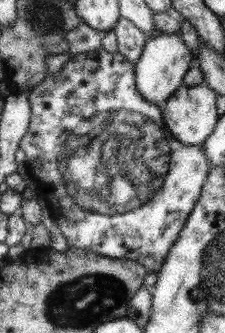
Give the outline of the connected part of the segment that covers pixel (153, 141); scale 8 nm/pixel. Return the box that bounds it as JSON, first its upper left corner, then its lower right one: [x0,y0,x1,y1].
[19,48,209,273]

